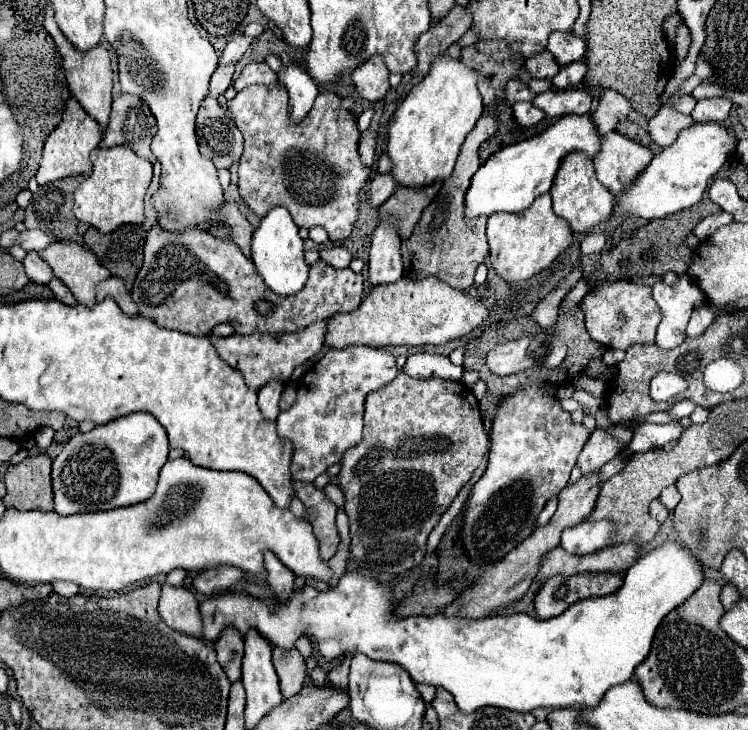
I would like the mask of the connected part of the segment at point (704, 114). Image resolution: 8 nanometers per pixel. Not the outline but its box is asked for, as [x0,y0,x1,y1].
[691,96,731,122]

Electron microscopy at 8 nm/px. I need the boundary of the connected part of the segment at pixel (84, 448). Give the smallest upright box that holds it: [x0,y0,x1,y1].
[53,412,169,516]

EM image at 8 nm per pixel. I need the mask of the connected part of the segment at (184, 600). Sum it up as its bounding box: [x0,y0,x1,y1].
[159,584,203,640]

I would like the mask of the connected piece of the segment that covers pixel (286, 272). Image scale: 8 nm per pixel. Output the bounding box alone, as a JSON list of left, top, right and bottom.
[251,206,309,296]

